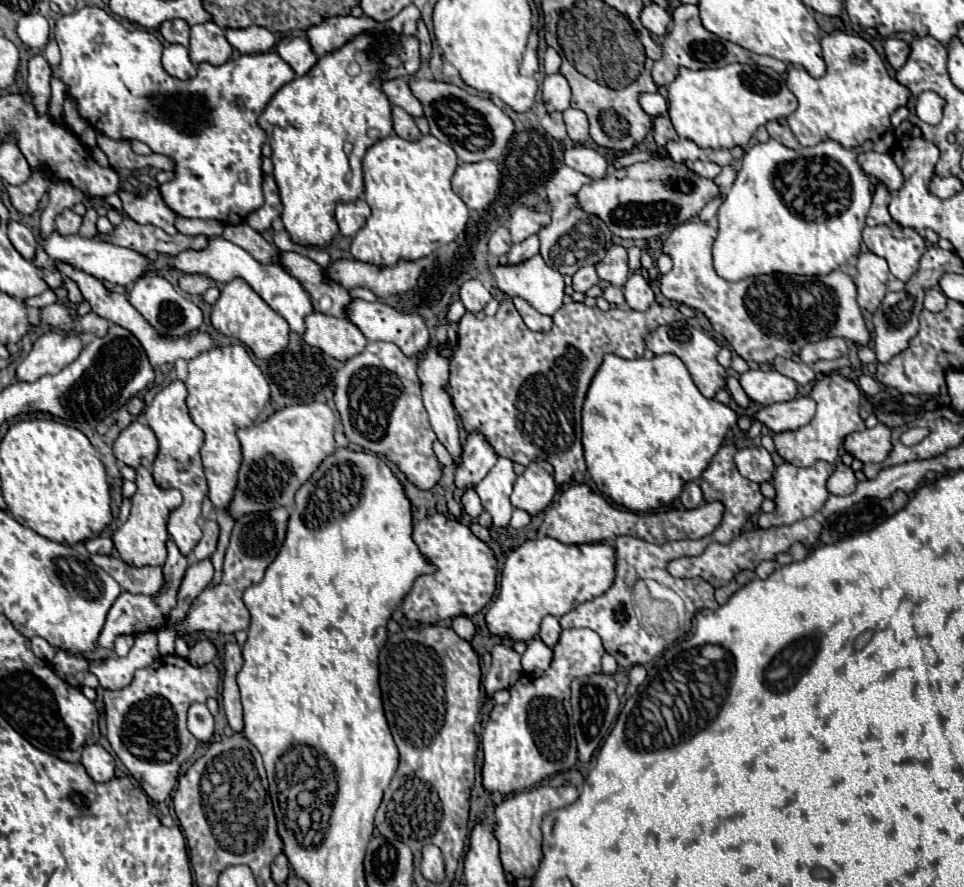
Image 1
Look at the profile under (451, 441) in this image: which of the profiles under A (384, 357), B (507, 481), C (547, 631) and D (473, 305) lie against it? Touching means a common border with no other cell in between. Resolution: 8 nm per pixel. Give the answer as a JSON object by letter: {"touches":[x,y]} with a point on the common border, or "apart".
{"A":{"touches":[422,399]},"B":"apart","C":"apart","D":"apart"}

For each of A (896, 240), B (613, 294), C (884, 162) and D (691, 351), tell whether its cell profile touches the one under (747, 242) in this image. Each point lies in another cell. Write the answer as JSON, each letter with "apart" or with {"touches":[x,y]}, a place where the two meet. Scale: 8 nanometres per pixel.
{"A":{"touches":[862,236]},"B":"apart","C":{"touches":[859,164]},"D":"apart"}

